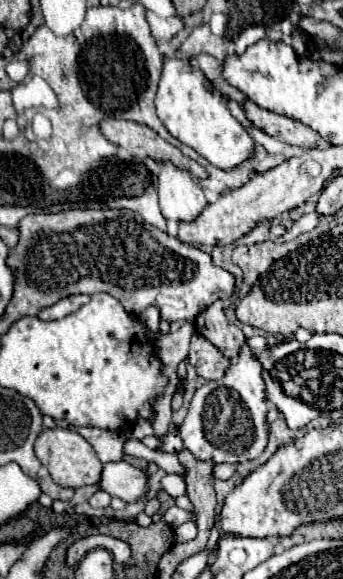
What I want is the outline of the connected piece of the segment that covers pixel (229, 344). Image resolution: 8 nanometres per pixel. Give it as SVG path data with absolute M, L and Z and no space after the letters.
M222 301L212 303L196 317L196 333L206 337L228 359L236 357L236 351L240 351L240 343L244 343L246 339L244 333L224 315Z

